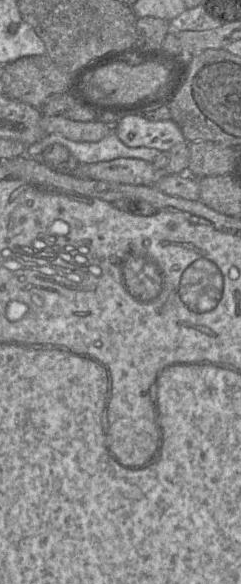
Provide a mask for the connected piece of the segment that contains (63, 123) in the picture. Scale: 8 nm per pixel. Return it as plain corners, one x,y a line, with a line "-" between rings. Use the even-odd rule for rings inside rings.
42,115
41,128
46,134
61,134
77,142
97,142
111,131
111,126
106,123
73,121
63,115

